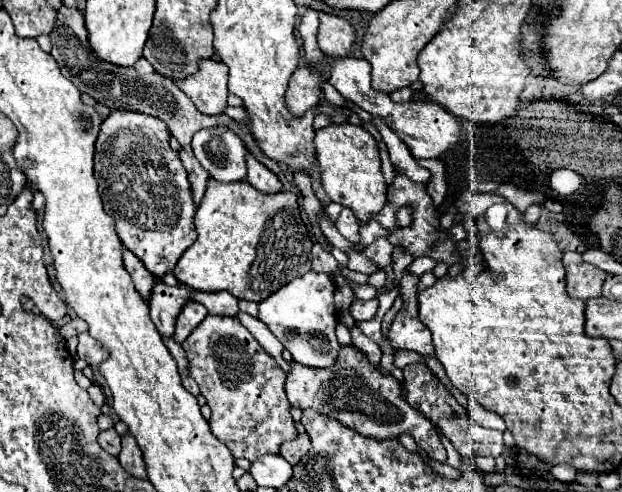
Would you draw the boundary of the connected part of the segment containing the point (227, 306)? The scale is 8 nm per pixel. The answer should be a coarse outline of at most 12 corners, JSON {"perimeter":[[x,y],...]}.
{"perimeter":[[190,291],[210,315],[238,313],[238,299],[230,293]]}

